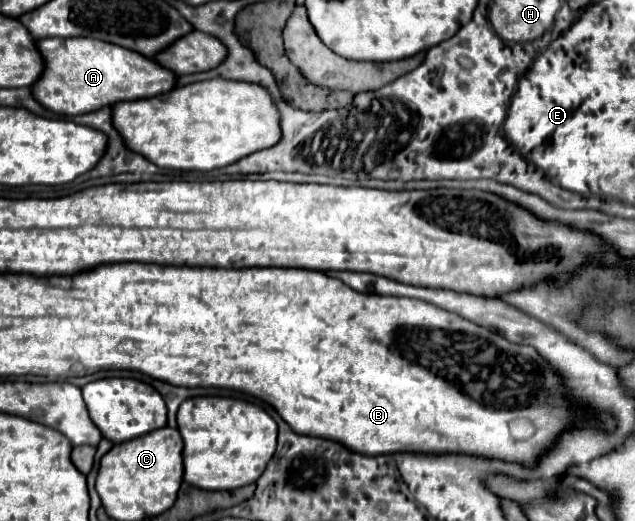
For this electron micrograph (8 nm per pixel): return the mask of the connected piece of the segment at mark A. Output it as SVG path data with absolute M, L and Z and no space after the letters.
M40 39L38 49L46 59L44 75L32 85L34 97L50 111L60 115L84 115L100 107L112 107L120 101L144 99L168 93L176 87L178 75L156 65L156 61L114 43L100 39Z

